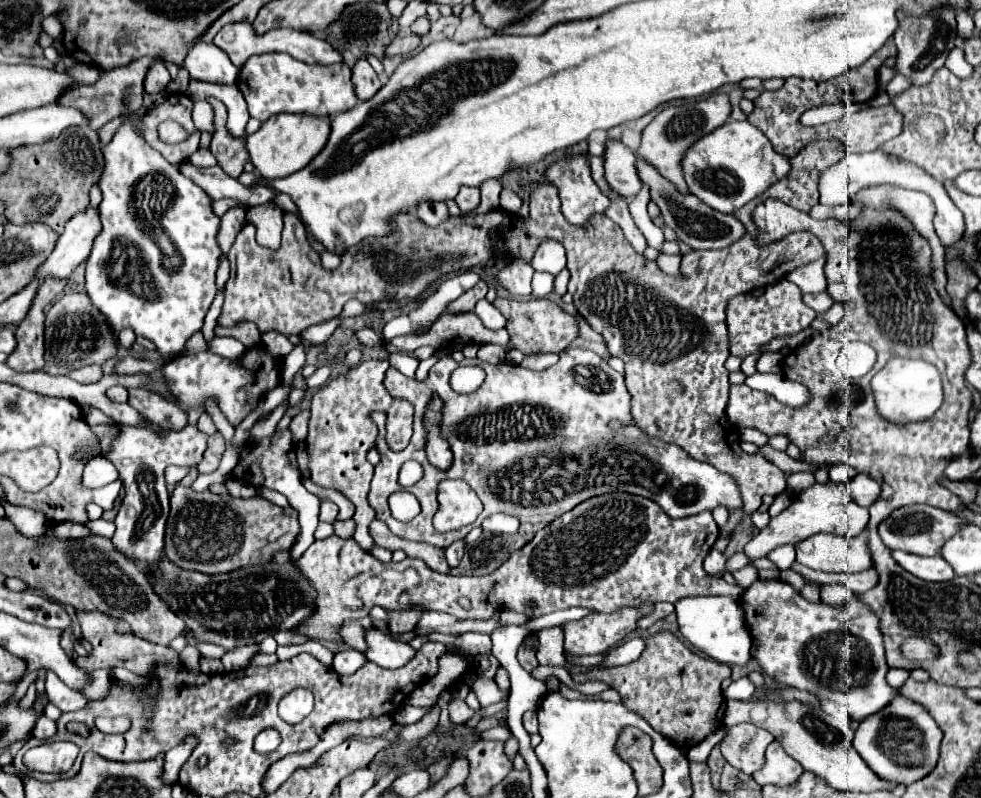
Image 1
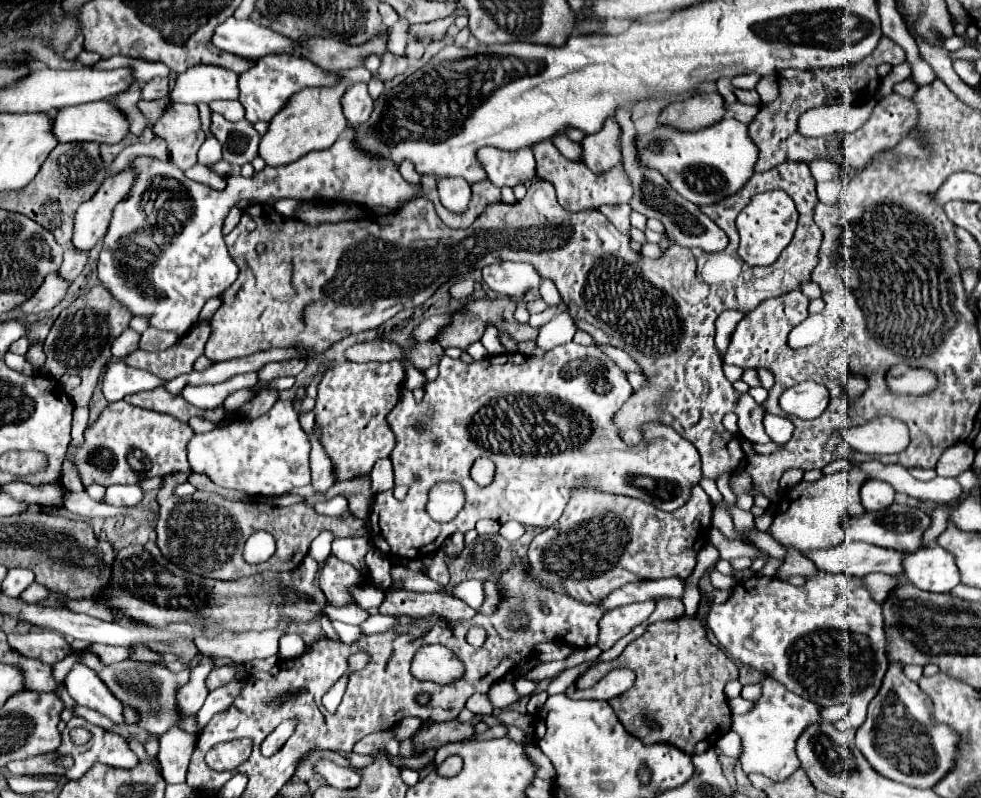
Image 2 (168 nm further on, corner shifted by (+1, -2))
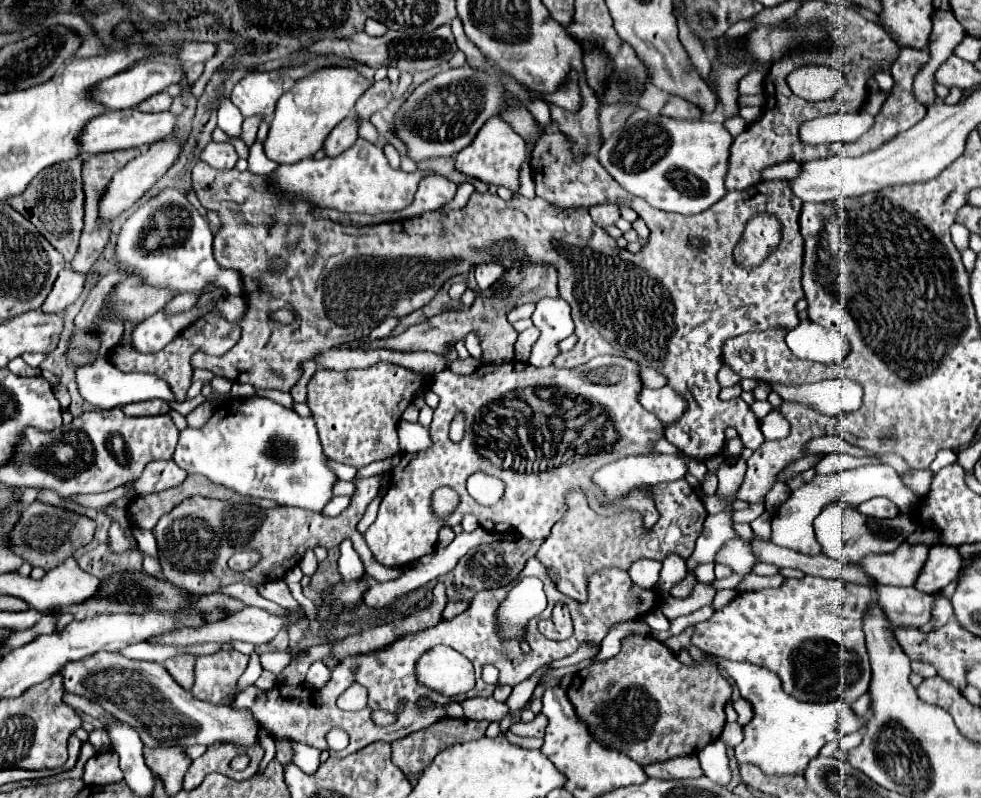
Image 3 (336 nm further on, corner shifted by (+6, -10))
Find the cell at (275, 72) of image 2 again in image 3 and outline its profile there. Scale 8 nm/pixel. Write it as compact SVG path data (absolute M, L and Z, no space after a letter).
M258 71L248 73L234 85L230 101L240 109L244 117L258 115L262 121L270 121L280 95L282 81L274 81L270 73Z

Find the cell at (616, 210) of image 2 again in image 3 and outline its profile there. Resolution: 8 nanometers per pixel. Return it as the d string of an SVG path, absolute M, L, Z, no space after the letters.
M610 203L608 205L596 205L590 209L590 215L592 215L596 225L608 227L620 219L620 209L618 209L618 205L610 205Z

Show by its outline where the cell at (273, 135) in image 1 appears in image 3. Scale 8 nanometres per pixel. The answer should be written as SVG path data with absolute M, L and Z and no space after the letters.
M342 67L320 69L304 79L298 79L294 87L278 99L268 137L264 141L266 157L278 165L312 157L324 147L324 139L344 119L344 115L352 113L354 103L370 85L372 81L368 81L358 71Z

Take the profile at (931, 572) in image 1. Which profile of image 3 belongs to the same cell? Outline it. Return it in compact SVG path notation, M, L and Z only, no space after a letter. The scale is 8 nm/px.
M934 545L930 547L928 561L924 563L914 587L922 593L934 595L936 591L942 591L948 583L952 583L958 577L960 567L962 557L956 547Z

